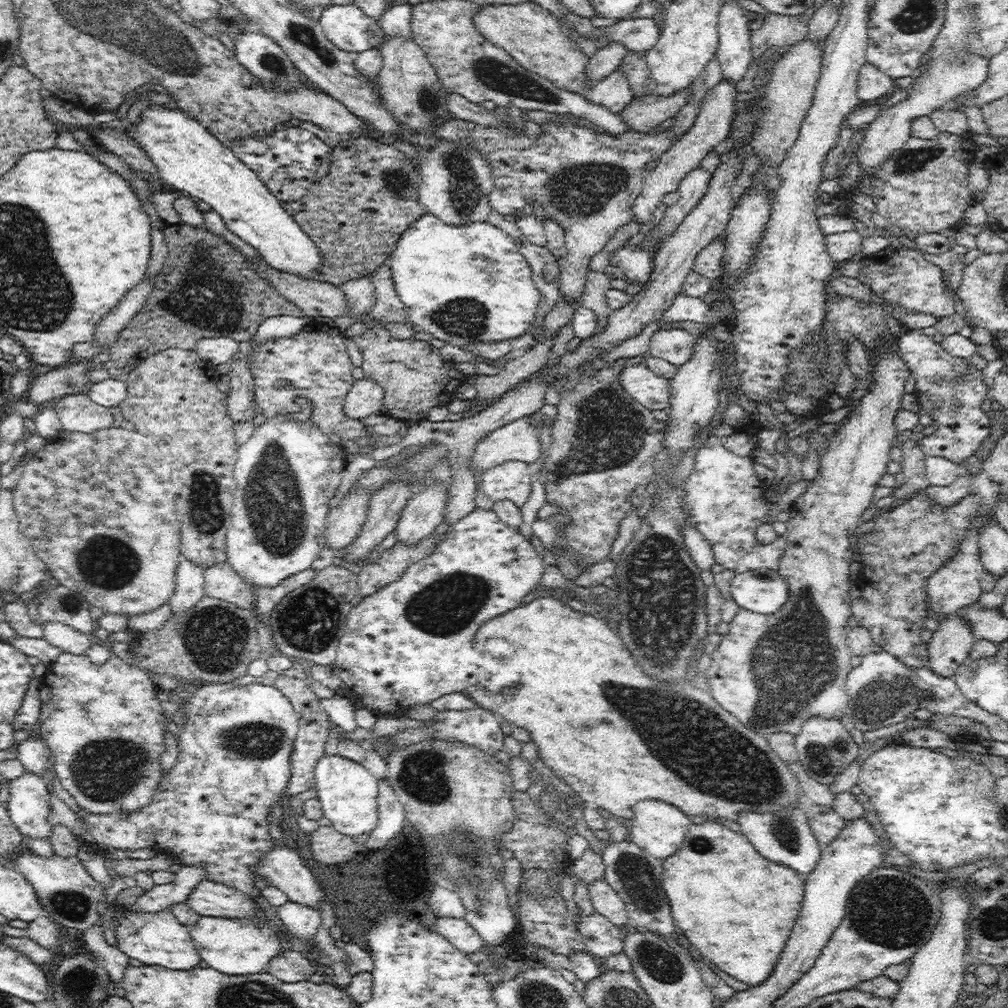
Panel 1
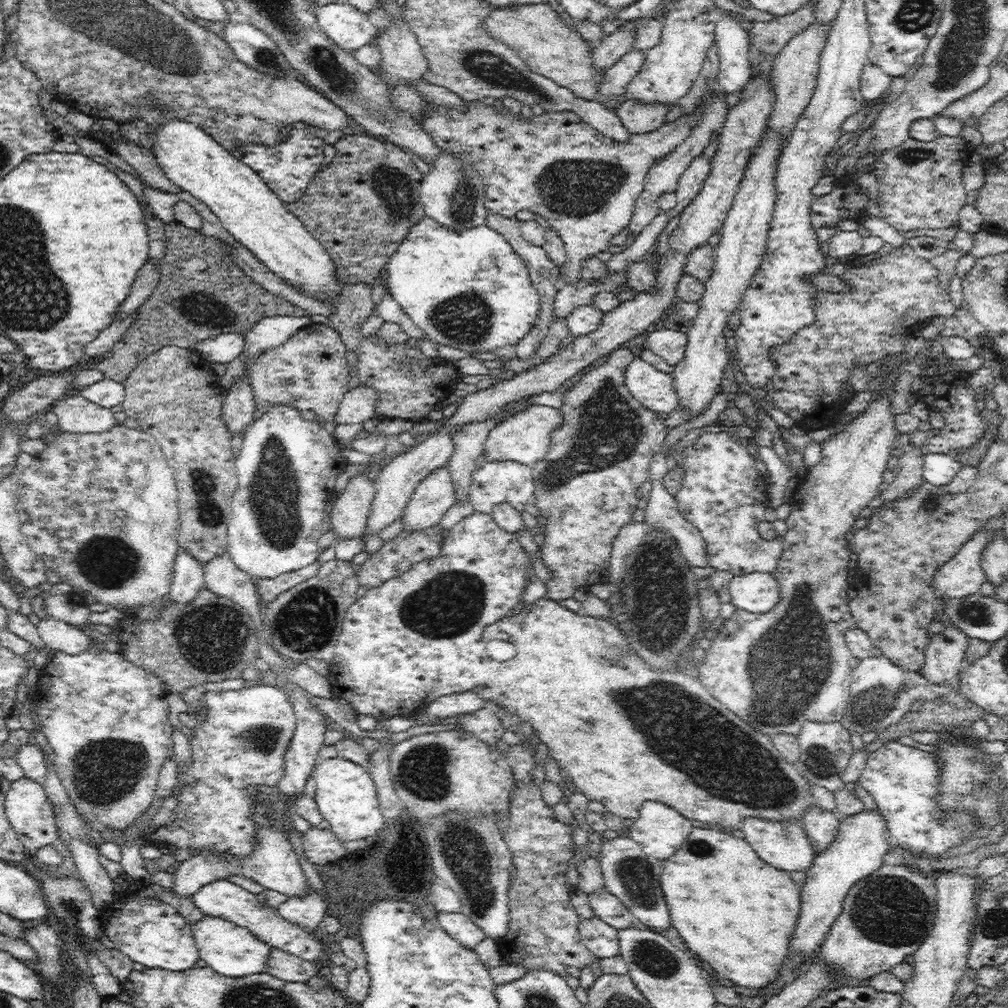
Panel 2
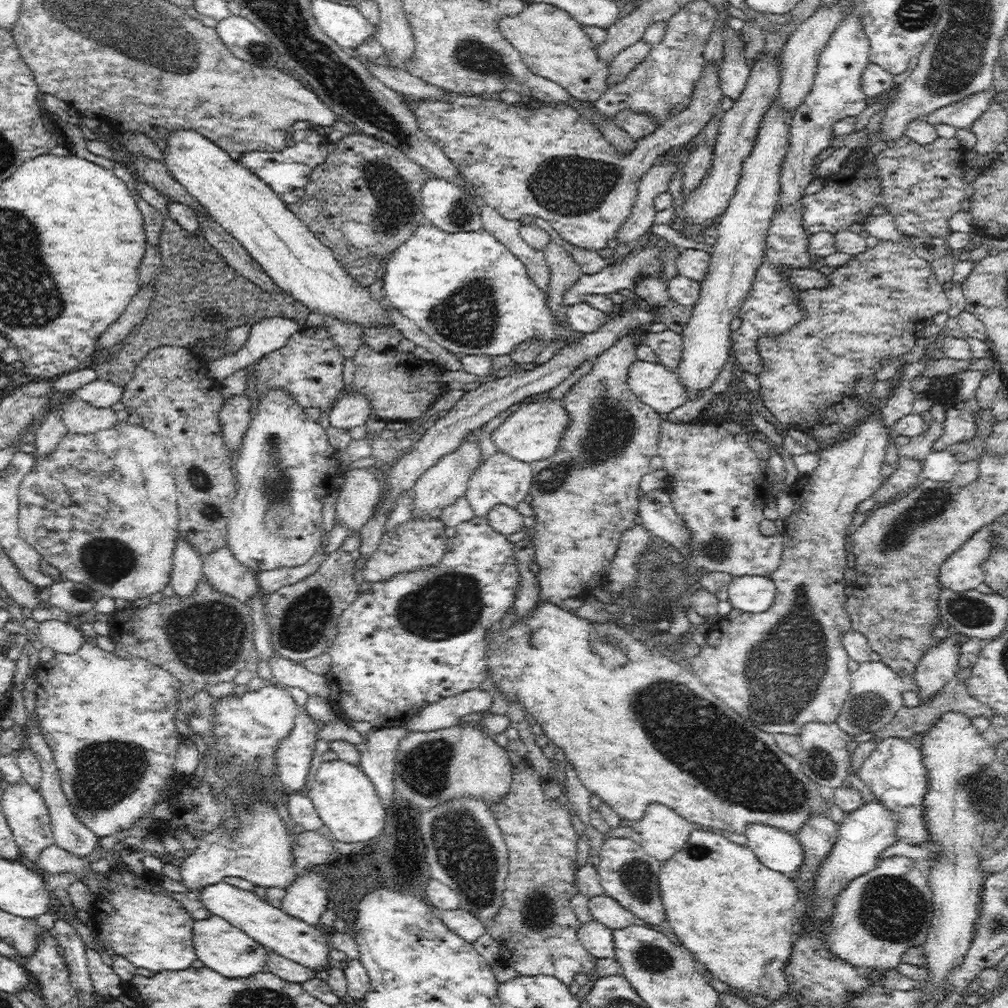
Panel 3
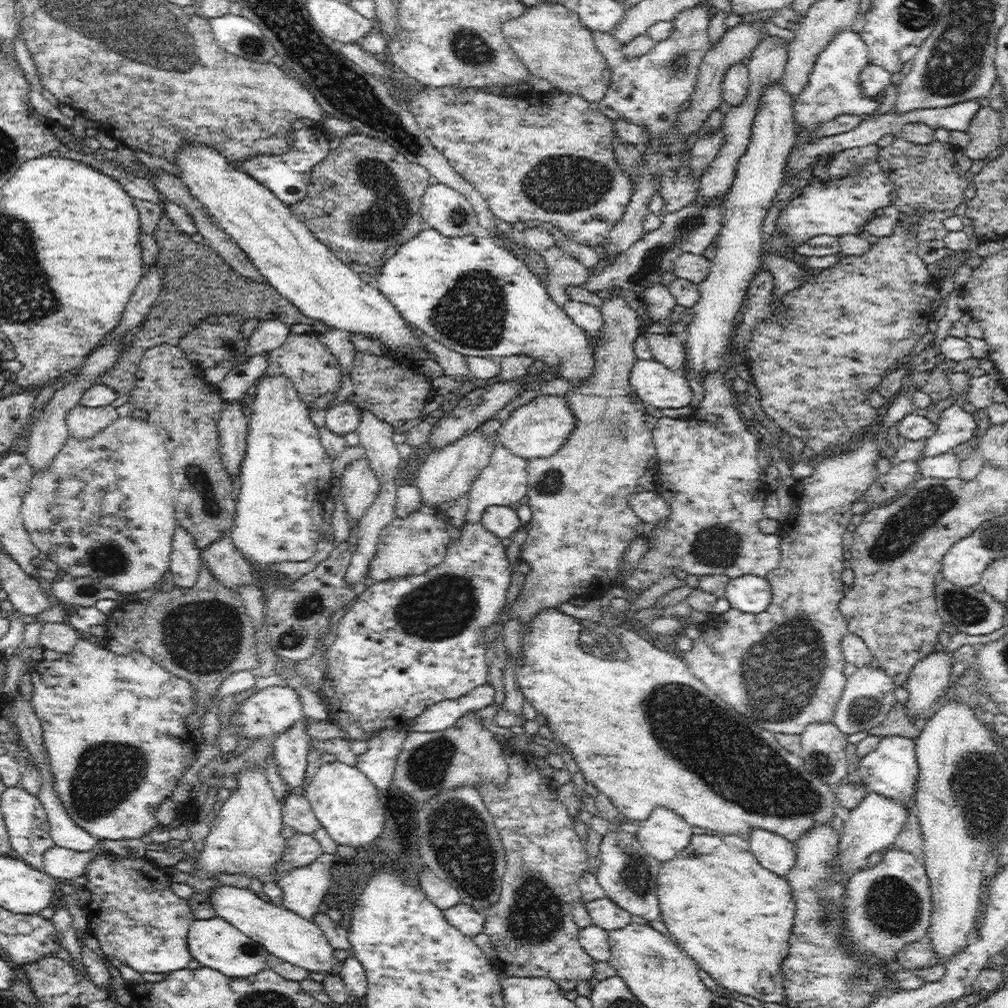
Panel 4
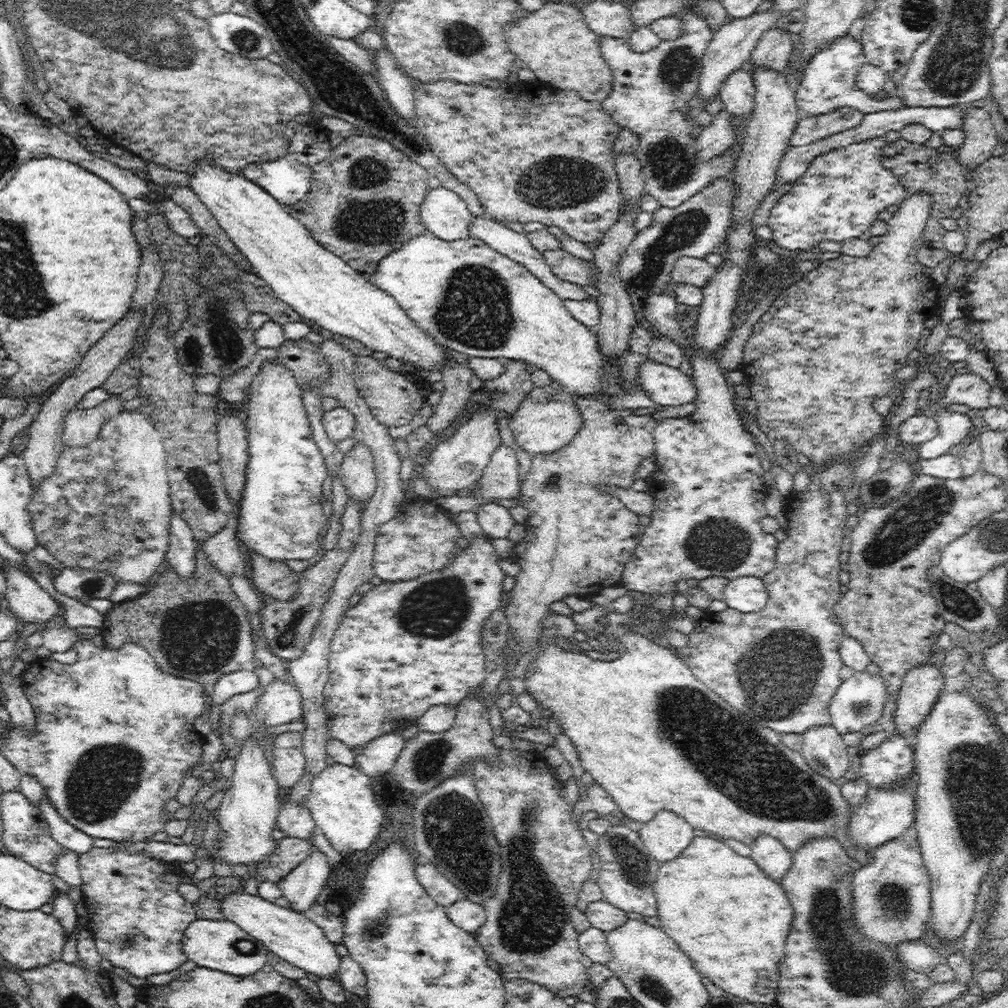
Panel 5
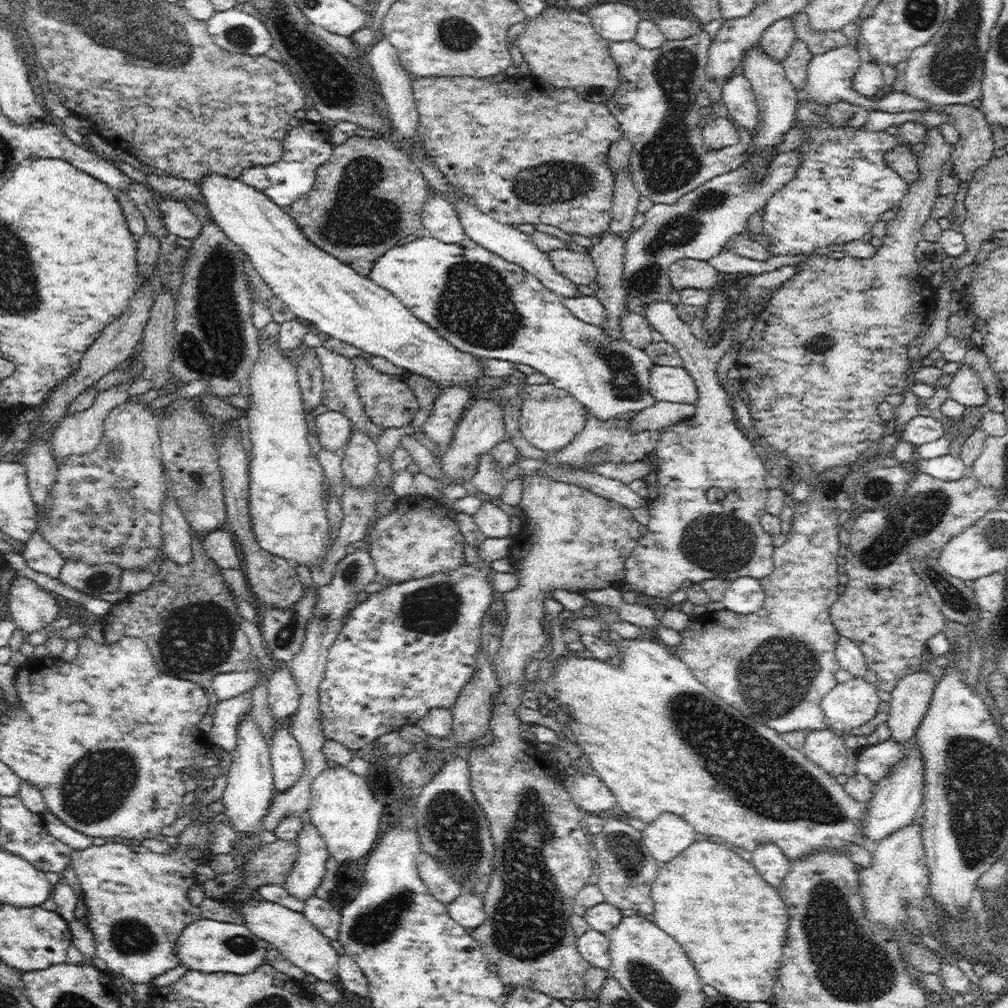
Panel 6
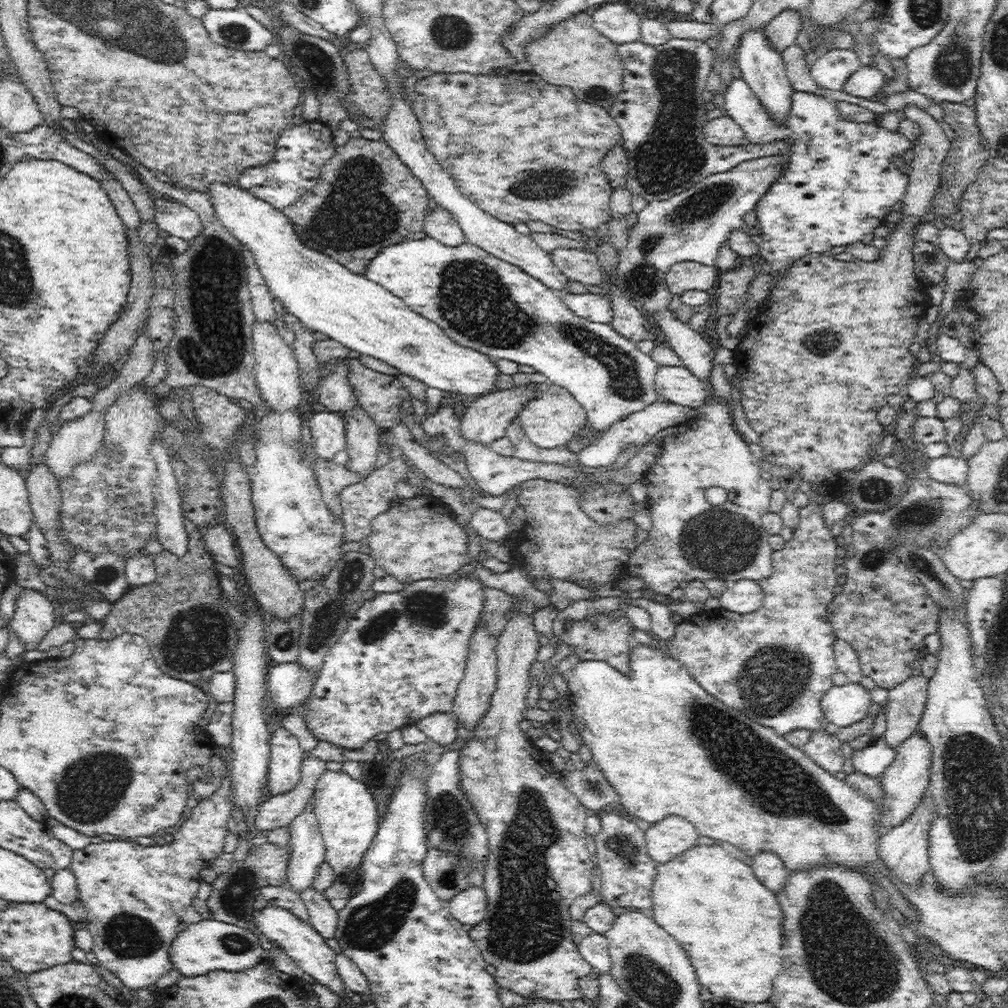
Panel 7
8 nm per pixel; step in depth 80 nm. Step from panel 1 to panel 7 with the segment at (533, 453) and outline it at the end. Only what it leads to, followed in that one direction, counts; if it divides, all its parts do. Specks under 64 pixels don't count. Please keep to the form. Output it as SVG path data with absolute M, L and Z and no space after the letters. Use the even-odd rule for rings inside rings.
M546 382L538 384L538 396L532 397L517 416L526 436L536 446L542 448L564 447L587 425L587 413L568 390L556 384Z

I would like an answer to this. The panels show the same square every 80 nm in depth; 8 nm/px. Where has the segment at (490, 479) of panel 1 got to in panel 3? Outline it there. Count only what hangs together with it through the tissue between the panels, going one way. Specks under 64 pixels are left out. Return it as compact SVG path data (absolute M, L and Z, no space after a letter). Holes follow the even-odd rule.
M497 451L489 456L471 477L465 498L469 501L474 516L486 517L486 514L496 505L507 504L516 509L531 492L533 472L531 463L516 460L509 454Z

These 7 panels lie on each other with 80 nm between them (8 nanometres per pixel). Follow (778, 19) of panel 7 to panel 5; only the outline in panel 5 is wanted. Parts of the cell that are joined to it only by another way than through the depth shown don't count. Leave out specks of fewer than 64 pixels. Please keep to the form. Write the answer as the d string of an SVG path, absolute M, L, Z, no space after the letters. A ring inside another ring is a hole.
M778 27L770 28L762 34L756 48L751 52L753 74L759 67L783 72L788 65L793 50L791 33Z

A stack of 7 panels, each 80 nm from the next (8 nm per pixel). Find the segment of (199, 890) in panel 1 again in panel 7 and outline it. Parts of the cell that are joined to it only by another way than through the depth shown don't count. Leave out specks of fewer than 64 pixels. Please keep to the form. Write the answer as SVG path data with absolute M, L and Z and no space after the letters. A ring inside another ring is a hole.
M268 905L253 913L255 927L259 934L263 934L271 941L275 940L278 946L282 947L288 956L302 968L303 973L307 973L321 985L328 986L336 995L343 996L345 984L337 972L335 964L337 954L310 922L296 917L291 910L280 908L280 906Z

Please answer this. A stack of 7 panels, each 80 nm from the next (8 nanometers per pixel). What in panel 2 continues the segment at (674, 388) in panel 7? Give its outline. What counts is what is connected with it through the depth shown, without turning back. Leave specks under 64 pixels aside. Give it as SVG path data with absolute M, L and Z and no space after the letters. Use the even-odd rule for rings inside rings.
M640 358L628 366L625 384L639 403L658 414L669 414L680 406L673 374L662 372Z

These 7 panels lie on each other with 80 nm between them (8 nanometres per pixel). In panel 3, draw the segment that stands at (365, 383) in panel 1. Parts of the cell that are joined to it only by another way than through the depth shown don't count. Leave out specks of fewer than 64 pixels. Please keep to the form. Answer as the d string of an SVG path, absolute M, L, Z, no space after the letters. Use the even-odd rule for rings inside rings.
M360 392L343 395L329 411L331 427L348 430L364 425L372 416L370 399Z

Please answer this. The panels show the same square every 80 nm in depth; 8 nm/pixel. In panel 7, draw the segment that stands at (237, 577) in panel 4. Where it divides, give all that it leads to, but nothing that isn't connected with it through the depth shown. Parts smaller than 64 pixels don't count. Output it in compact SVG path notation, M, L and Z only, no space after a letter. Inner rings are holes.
M225 521L218 522L203 530L203 539L215 562L239 568L240 562L234 549L235 537L231 533L230 526Z

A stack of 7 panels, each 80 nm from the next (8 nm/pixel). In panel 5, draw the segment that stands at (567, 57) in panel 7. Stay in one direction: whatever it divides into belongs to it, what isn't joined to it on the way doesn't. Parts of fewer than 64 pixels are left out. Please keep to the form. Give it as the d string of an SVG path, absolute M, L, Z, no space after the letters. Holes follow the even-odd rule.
M548 2L540 10L527 13L524 18L505 26L507 45L542 83L562 90L576 91L584 100L603 101L612 90L613 76L600 50L601 37L588 28L577 5Z

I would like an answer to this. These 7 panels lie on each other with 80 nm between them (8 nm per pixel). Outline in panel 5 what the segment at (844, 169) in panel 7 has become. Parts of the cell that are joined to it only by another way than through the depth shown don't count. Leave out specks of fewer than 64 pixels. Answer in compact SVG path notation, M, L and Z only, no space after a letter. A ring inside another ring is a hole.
M738 69L722 83L719 97L731 116L744 117L746 120L751 115L754 106L754 90L753 75L748 71ZM884 136L852 143L812 158L808 170L794 182L787 194L777 200L771 209L767 226L772 230L771 238L778 246L788 250L808 251L820 241L842 242L850 237L858 238L872 226L879 212L887 210L889 206L898 206L908 196L896 175L884 168L881 161L884 148L888 146Z

